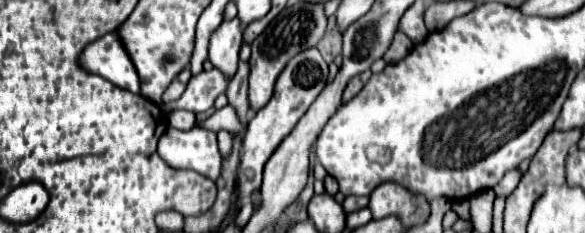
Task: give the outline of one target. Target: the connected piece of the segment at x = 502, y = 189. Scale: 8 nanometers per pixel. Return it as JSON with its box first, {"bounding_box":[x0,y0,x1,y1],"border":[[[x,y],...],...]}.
{"bounding_box":[494,170,522,196],"border":[[[510,170],[510,174],[508,176],[504,176],[502,178],[502,182],[494,188],[494,192],[496,192],[496,196],[508,196],[516,186],[518,186],[518,182],[520,182],[520,178],[522,178],[522,174],[518,172],[518,170]]]}

